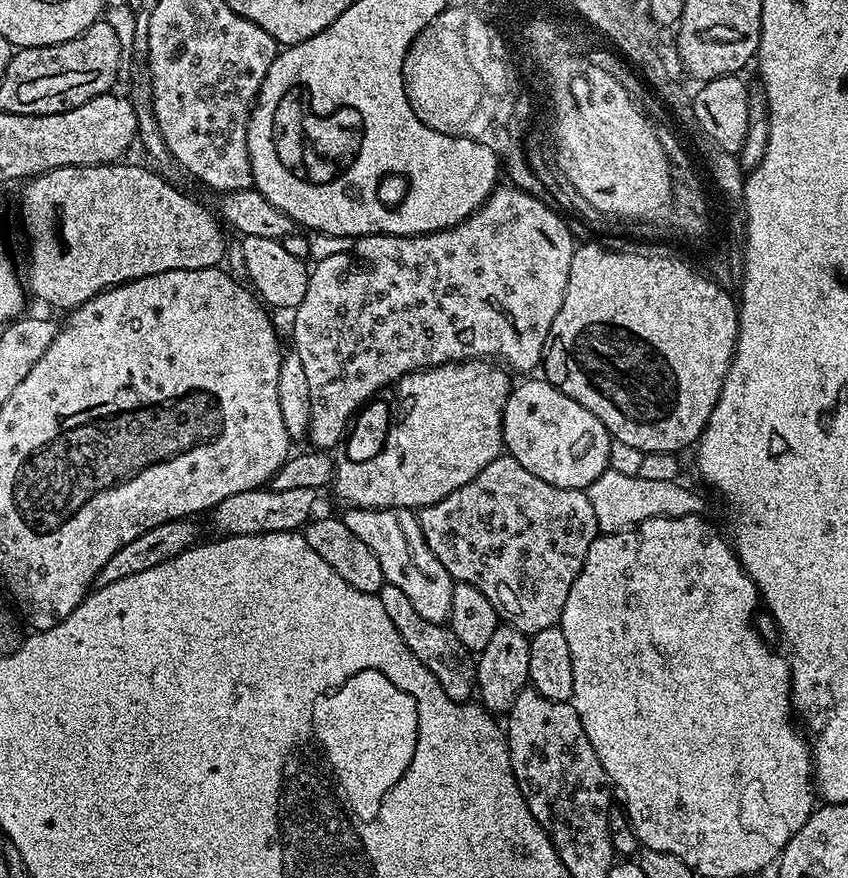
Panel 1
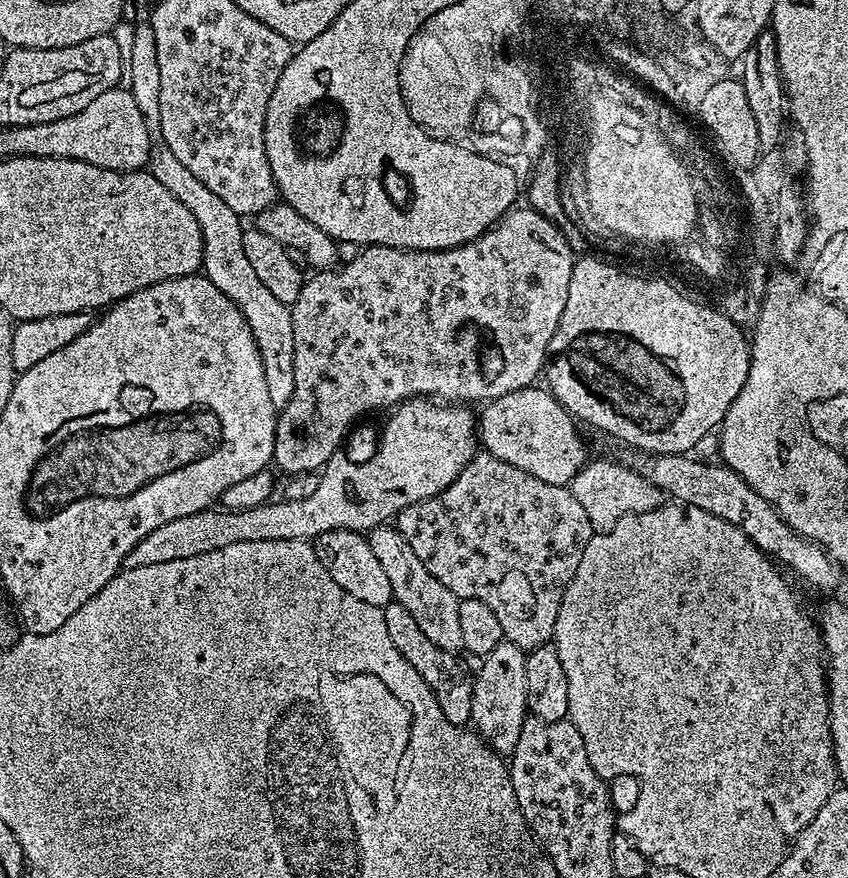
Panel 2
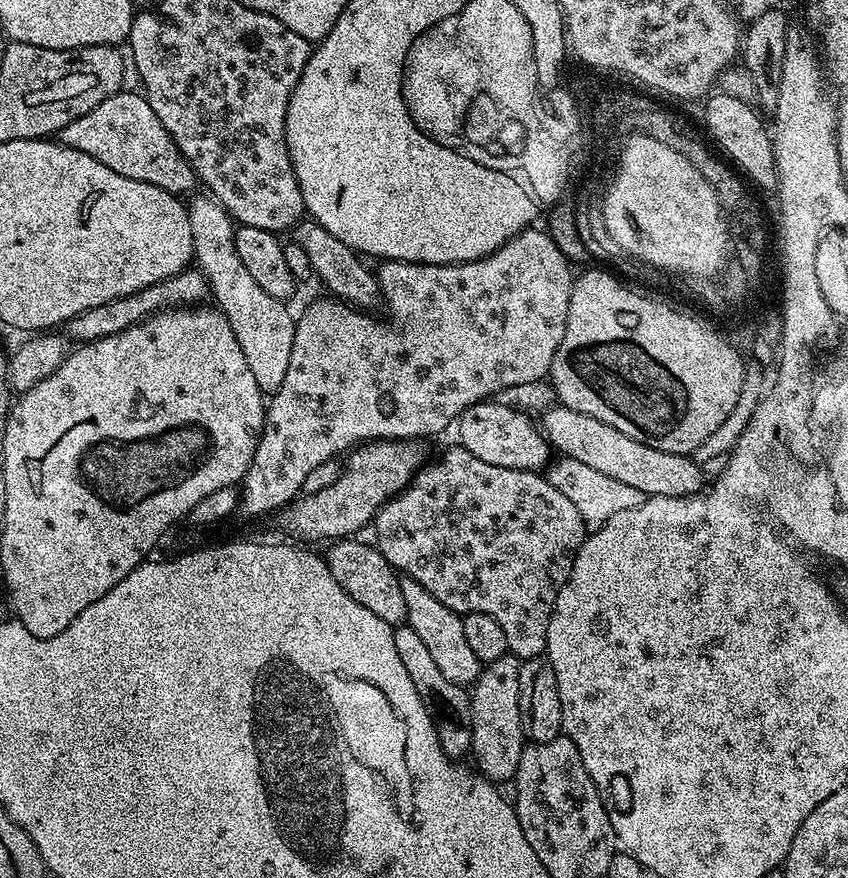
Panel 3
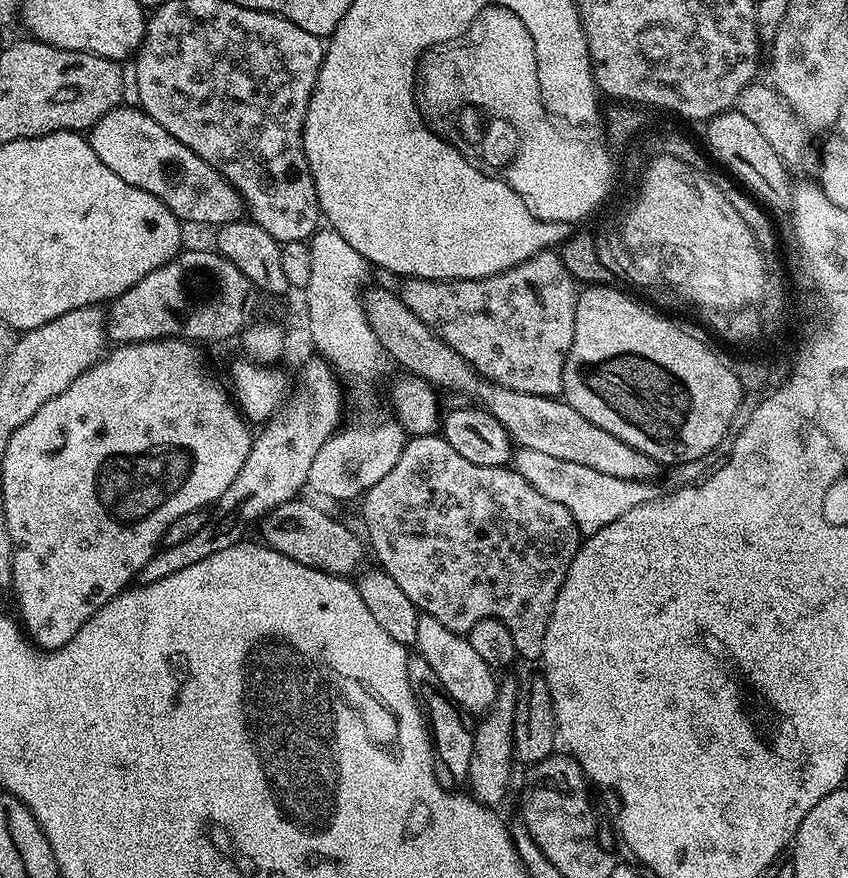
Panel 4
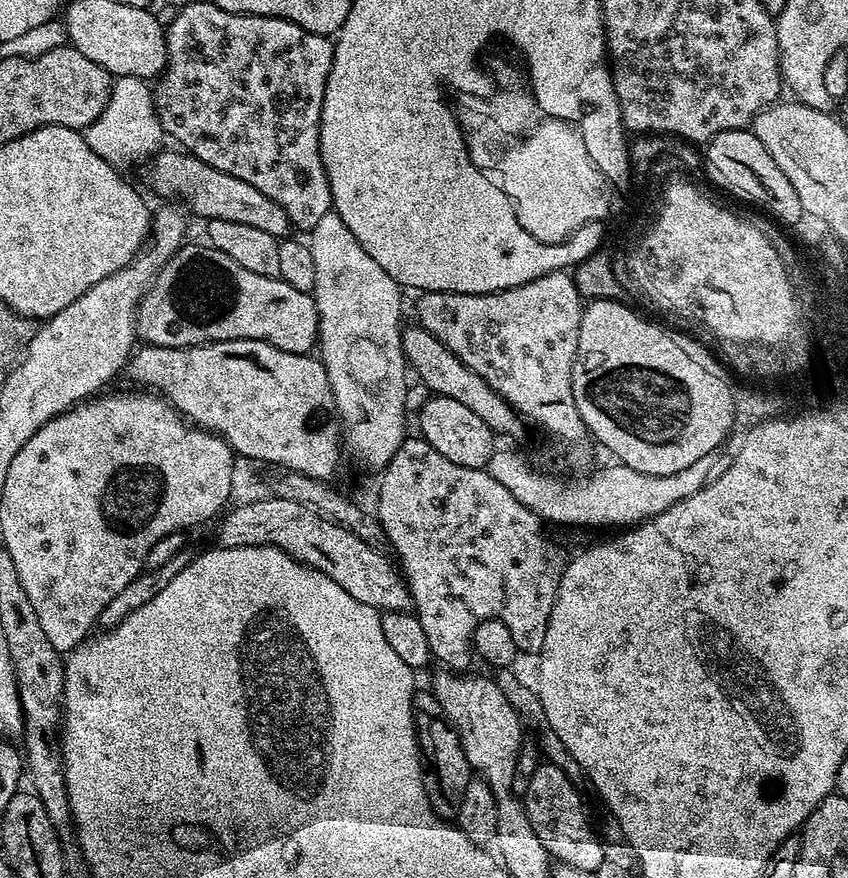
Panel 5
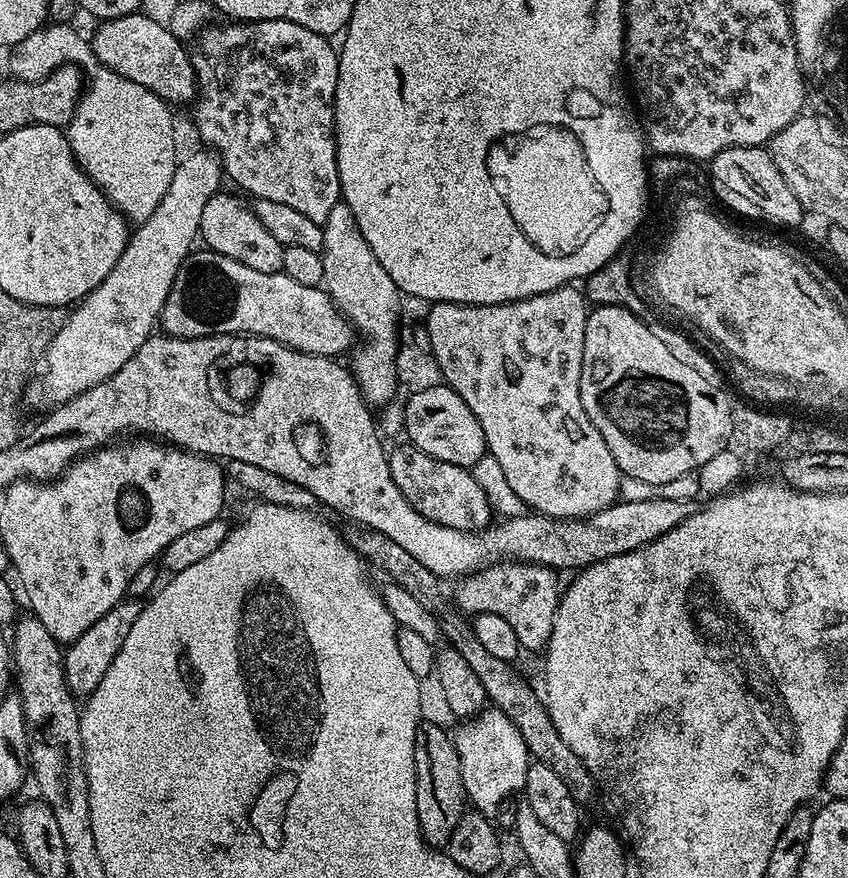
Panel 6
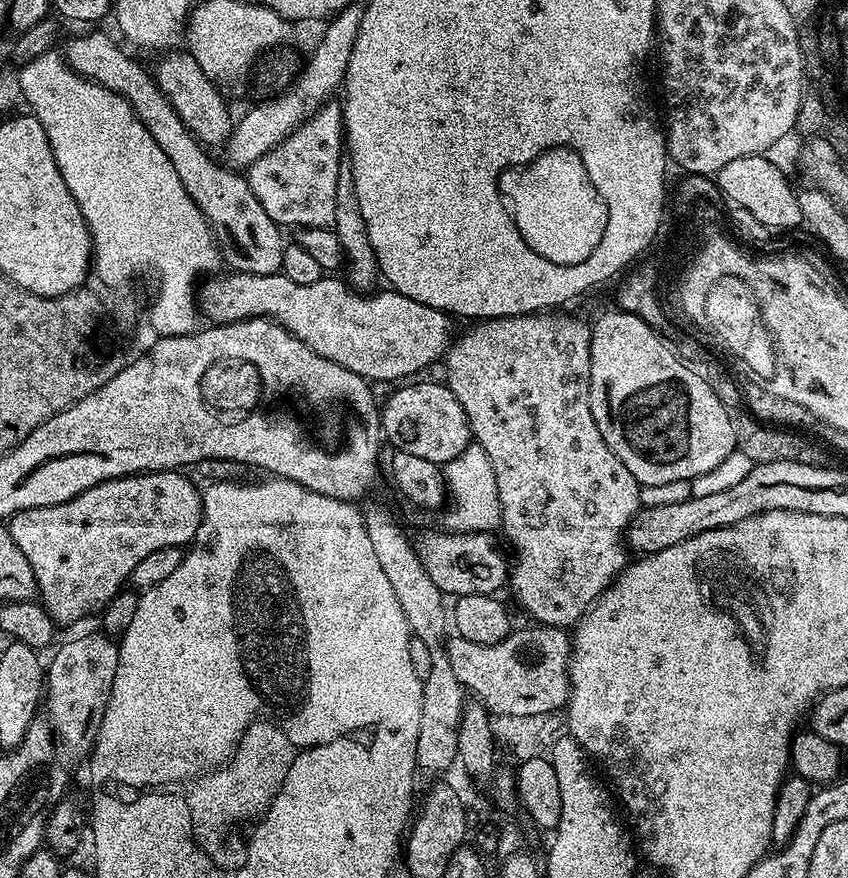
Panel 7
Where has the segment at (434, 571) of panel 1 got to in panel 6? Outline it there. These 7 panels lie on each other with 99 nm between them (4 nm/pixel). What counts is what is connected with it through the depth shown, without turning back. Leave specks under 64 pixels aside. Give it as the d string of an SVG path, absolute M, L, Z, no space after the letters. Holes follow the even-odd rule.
M495 706L485 707L475 716L465 719L454 732L454 743L462 766L464 795L475 811L495 817L496 807L507 796L523 793L530 756L521 740L518 726ZM488 708L488 709L487 709ZM500 740L508 740L503 744Z

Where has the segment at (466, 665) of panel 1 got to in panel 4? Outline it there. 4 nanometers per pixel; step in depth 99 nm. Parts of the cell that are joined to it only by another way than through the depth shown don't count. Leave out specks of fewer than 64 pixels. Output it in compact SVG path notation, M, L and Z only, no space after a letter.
M419 654L408 657L408 681L410 690L416 695L416 703L420 705L424 713L424 722L428 726L428 735L432 737L432 757L434 758L434 770L438 782L443 788L460 790L468 783L468 771L470 770L470 758L474 755L474 742L476 737L473 729L468 728L465 713L459 704L455 704L442 686L442 678L434 674L434 666L426 662L426 658Z

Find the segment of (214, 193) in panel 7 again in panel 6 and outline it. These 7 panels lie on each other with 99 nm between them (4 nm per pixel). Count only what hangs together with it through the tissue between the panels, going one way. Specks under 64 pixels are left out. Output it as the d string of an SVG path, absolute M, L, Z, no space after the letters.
M217 192L209 198L206 206L202 206L199 239L202 244L204 240L203 247L210 252L226 254L226 258L234 258L234 262L242 262L242 266L262 270L262 274L279 272L285 248L278 238L274 238L274 234L270 234L270 230L266 230L266 226L262 226L262 222L258 222L255 212L239 200L239 195L227 196L226 192Z

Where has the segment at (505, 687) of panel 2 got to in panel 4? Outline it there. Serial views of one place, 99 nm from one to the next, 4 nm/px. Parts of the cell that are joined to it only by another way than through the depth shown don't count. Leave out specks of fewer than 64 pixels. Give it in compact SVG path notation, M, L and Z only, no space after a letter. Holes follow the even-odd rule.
M501 683L496 690L496 700L491 708L483 713L480 725L475 725L474 755L470 758L467 787L472 799L480 804L500 806L508 796L508 783L512 780L512 723L516 709L517 685ZM472 788L472 789L471 789Z

